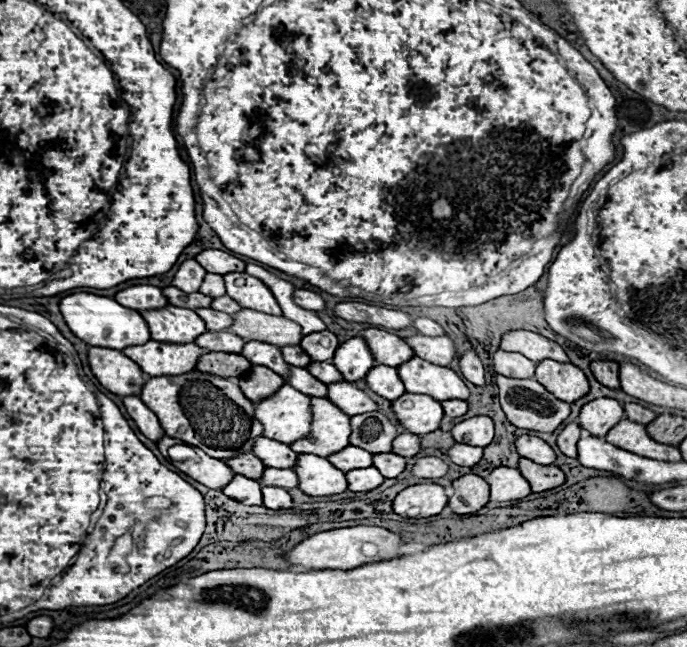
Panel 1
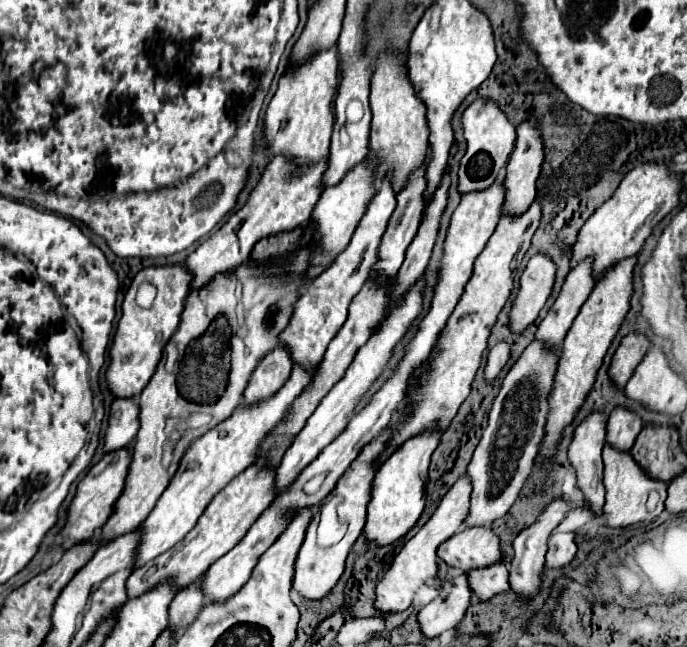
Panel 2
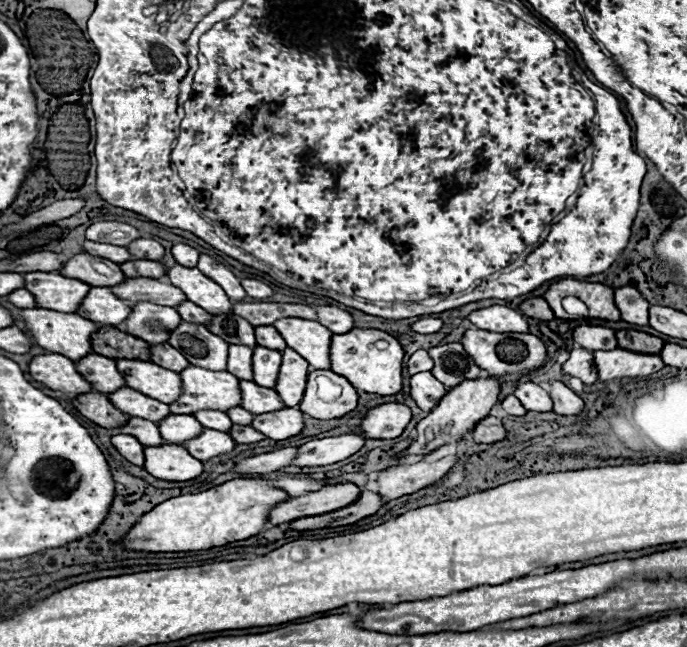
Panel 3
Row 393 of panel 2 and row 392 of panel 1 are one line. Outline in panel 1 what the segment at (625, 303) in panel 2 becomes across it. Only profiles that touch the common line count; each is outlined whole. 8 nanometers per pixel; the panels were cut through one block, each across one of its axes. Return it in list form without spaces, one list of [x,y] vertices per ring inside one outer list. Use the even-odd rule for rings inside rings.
[[[542,360],[536,366],[536,380],[560,400],[572,404],[590,392],[590,384],[580,368],[574,364],[560,364],[554,360]]]

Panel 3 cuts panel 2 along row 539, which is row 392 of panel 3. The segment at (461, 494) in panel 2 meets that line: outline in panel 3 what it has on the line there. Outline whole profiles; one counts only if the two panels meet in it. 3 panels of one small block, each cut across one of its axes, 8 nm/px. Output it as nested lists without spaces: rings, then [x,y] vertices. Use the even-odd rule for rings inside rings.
[[[418,372],[410,376],[408,386],[410,386],[410,396],[424,412],[430,412],[434,404],[438,404],[448,392],[448,388],[440,380],[436,380],[430,372]]]

